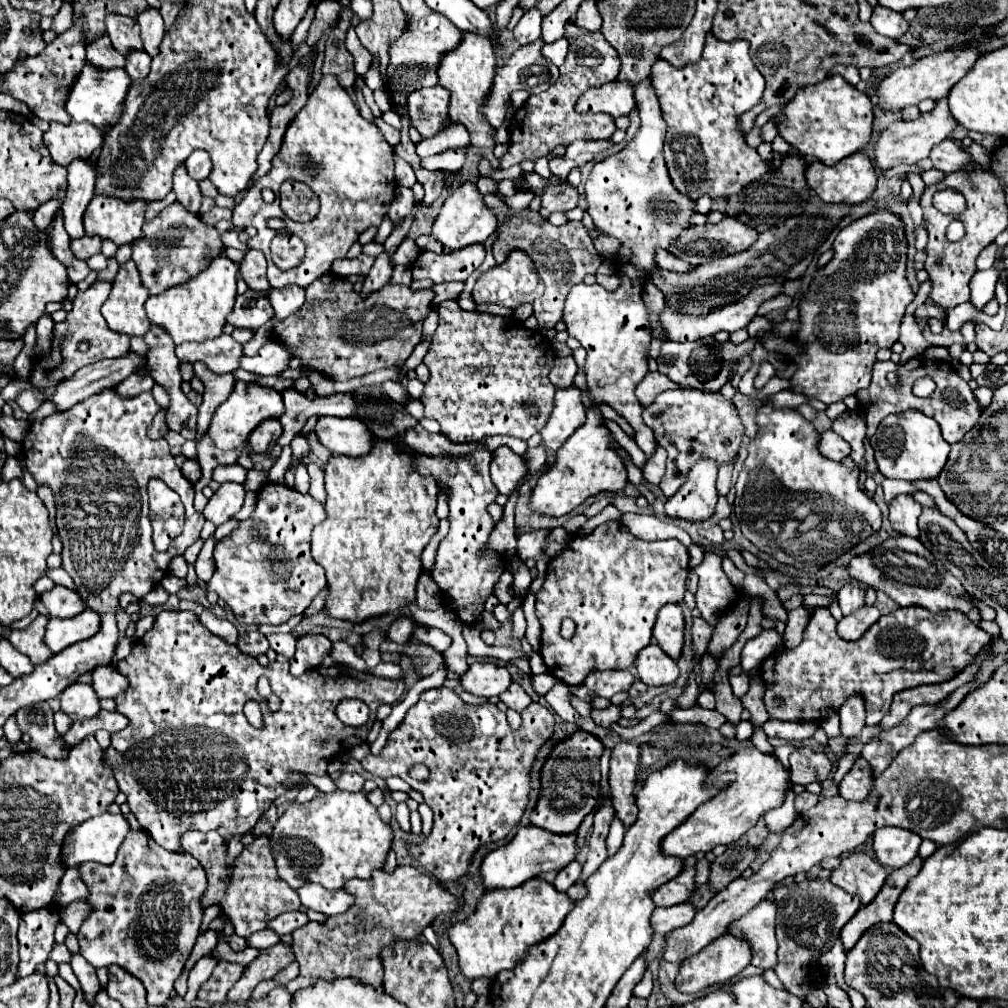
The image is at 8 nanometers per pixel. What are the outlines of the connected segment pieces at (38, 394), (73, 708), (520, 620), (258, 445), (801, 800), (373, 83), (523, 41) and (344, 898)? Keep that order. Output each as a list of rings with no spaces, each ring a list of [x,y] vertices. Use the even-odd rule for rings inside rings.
[[[30,387],[28,391],[20,393],[20,397],[16,399],[16,403],[22,407],[22,411],[26,411],[26,413],[34,413],[34,411],[42,405],[44,399],[46,399],[46,397],[42,395],[42,391],[38,391],[36,387]]]
[[[74,683],[68,687],[68,691],[62,691],[60,695],[62,711],[70,715],[74,721],[78,719],[92,719],[100,713],[100,699],[92,685],[86,683]]]
[[[518,607],[512,615],[512,621],[514,621],[514,639],[516,641],[522,641],[524,633],[526,633],[526,619],[524,619],[524,613],[522,613],[522,607]]]
[[[268,419],[268,423],[260,423],[256,431],[250,435],[250,445],[252,445],[252,455],[264,455],[270,453],[282,435],[282,425]]]
[[[804,791],[802,795],[796,795],[796,811],[798,813],[804,813],[808,811],[810,807],[814,807],[818,803],[818,795],[812,795],[808,791]]]
[[[377,59],[373,60],[372,65],[370,66],[370,69],[364,76],[364,80],[365,80],[365,84],[373,91],[384,87],[384,83],[378,71]]]
[[[528,9],[518,25],[514,27],[514,39],[520,45],[528,45],[540,37],[540,23],[542,23],[542,13],[538,9]]]
[[[306,883],[304,887],[300,887],[298,895],[300,895],[302,905],[306,909],[320,911],[320,913],[324,913],[328,917],[346,913],[354,905],[354,895],[346,893],[344,889],[328,891],[324,887],[316,885],[316,883]]]

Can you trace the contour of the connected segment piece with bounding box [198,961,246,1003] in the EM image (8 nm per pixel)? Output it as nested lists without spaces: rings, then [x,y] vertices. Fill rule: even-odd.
[[[220,961],[210,975],[206,983],[198,989],[198,999],[204,999],[208,1003],[226,1003],[228,1001],[228,991],[234,987],[234,983],[242,977],[244,965],[240,963],[230,963],[230,961]]]

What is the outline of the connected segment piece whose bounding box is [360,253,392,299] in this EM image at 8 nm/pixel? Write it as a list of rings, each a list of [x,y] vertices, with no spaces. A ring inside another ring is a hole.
[[[380,253],[376,257],[376,263],[374,263],[370,275],[364,281],[364,287],[360,291],[360,297],[366,299],[374,291],[380,291],[384,285],[388,285],[390,277],[392,277],[392,267],[390,267],[390,261],[388,261],[388,253]]]

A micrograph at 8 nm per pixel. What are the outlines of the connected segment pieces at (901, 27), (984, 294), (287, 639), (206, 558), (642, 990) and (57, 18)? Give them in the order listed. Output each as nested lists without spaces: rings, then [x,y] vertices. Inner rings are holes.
[[[880,5],[874,7],[874,15],[872,15],[870,23],[880,35],[886,35],[890,39],[898,39],[908,31],[908,21],[900,13],[880,7]]]
[[[1004,257],[998,265],[986,269],[986,271],[976,271],[974,277],[970,279],[970,303],[976,307],[976,309],[984,309],[984,305],[988,301],[994,299],[994,289],[996,289],[996,283],[998,283],[998,277],[1000,277],[1000,271],[1004,271]]]
[[[270,633],[268,635],[268,643],[278,655],[284,655],[284,657],[290,659],[296,641],[294,641],[294,637],[290,633]]]
[[[210,537],[210,539],[204,543],[204,547],[202,547],[200,555],[198,555],[198,561],[196,561],[196,565],[194,565],[198,579],[204,581],[204,583],[208,583],[208,581],[212,579],[212,573],[214,573],[214,557],[212,557],[214,547],[216,547],[216,545],[214,545],[214,539]]]
[[[646,970],[642,980],[633,989],[633,996],[648,999],[653,991],[653,977],[649,970]]]
[[[63,3],[58,13],[53,17],[50,30],[56,34],[61,34],[72,26],[74,15],[73,7],[70,3]]]

